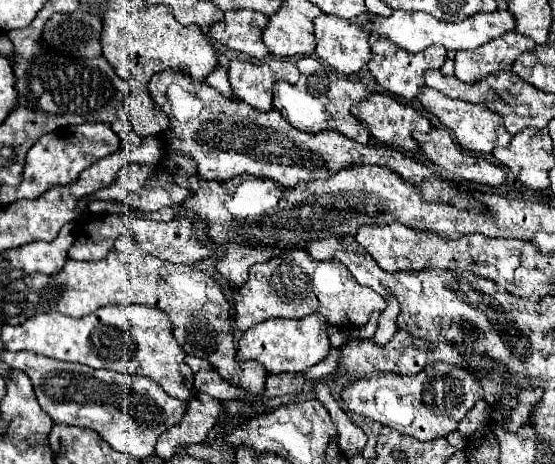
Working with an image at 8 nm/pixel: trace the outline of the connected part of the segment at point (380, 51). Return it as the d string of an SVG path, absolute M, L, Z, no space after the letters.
M378 38L378 40L372 44L372 52L374 52L374 58L372 58L372 64L368 64L368 68L370 68L370 72L374 74L374 78L376 78L388 92L392 92L394 96L404 98L404 100L416 98L416 96L420 94L422 86L424 86L424 78L422 78L424 72L426 72L426 70L438 70L438 68L444 64L444 60L446 60L446 50L444 50L444 46L430 46L430 48L422 50L422 52L412 54L412 52L406 52L404 48L396 46L394 42L390 42L388 38L384 38L384 40Z

